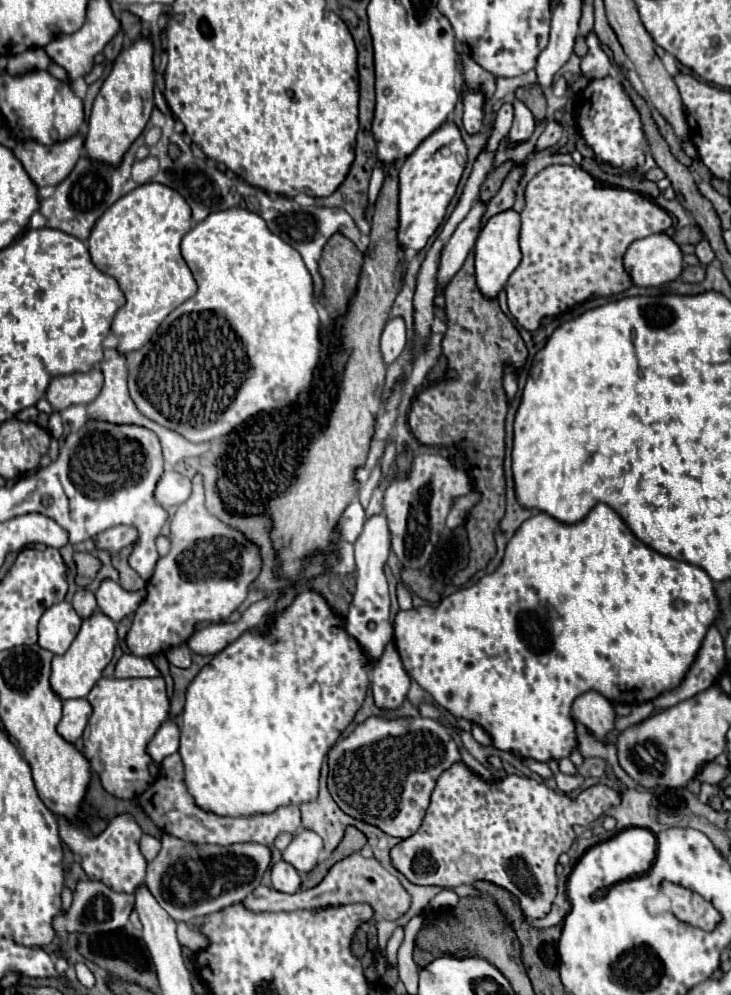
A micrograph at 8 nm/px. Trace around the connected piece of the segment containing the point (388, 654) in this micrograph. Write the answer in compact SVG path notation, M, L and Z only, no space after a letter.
M387 644L373 668L371 690L375 696L375 706L385 710L397 710L407 696L409 684L411 678L401 664L395 644Z

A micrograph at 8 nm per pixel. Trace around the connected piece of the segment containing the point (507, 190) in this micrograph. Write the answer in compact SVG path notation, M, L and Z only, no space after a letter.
M517 164L517 166L513 166L513 170L507 174L507 178L503 180L501 190L487 202L485 214L481 219L481 230L491 216L503 212L503 210L507 210L507 208L511 208L511 206L515 204L515 190L517 190L517 186L519 186L519 180L521 180L523 172L525 172L525 168L523 168L521 164Z

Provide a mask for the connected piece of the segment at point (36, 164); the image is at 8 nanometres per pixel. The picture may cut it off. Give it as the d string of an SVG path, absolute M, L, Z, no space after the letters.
M75 134L55 146L45 146L35 140L19 142L13 154L21 160L23 168L37 186L57 186L69 176L83 152L85 138Z

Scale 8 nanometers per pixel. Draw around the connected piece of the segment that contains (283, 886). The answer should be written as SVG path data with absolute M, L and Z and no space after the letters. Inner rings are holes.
M281 860L281 862L275 862L271 866L271 882L273 882L275 890L293 894L301 886L301 876L299 876L299 872L291 864Z

